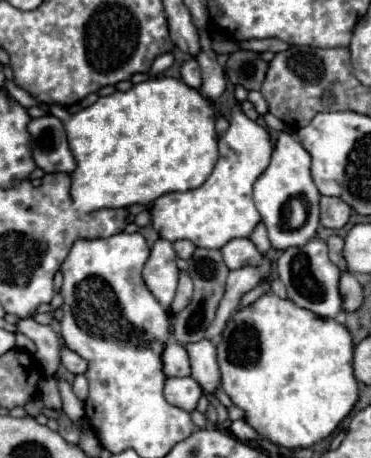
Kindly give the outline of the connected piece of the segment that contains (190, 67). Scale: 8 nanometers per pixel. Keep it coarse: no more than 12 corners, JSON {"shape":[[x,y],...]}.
{"shape":[[195,58],[183,64],[181,80],[201,88],[201,72]]}

